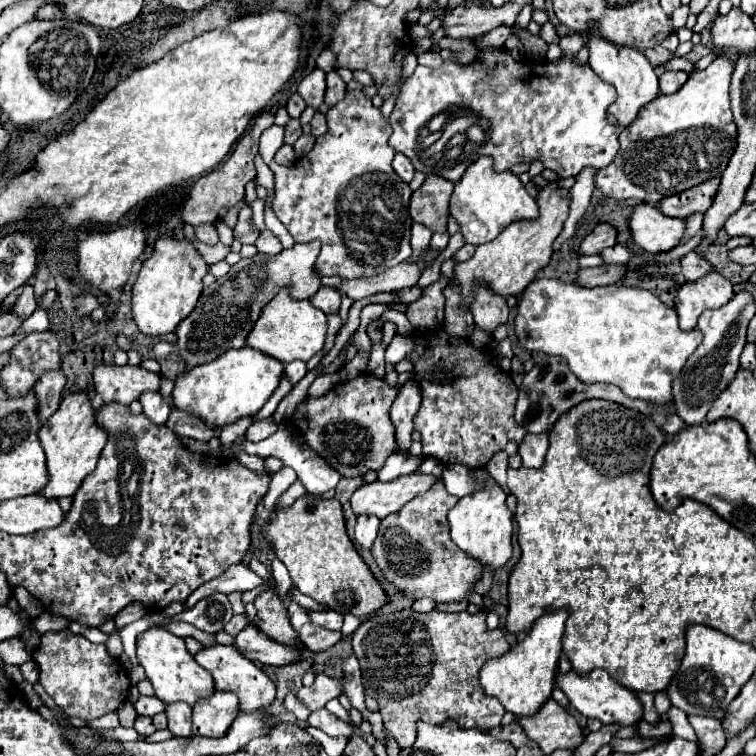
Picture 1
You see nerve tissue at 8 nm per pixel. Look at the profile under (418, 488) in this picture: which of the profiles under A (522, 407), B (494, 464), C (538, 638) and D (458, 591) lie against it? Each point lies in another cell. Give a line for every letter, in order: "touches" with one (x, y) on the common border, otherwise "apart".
A: apart
B: apart
C: apart
D: touches (412, 499)

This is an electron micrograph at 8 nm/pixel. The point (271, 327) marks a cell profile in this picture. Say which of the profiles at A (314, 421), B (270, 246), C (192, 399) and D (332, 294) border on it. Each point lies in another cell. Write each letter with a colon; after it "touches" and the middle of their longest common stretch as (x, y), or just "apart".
A: apart
B: apart
C: touches (266, 353)
D: touches (317, 307)

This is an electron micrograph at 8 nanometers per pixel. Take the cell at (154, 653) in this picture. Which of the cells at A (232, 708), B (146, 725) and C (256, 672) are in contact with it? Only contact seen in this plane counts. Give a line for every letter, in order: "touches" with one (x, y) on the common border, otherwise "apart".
A: touches (204, 700)
B: apart
C: touches (207, 671)

